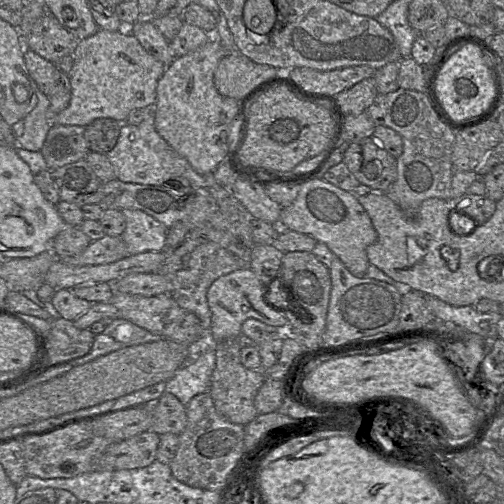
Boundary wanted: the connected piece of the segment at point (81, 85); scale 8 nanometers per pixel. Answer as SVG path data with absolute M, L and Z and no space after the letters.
M129 28L119 31L98 29L92 36L77 41L72 54L74 64L67 74L71 86L70 102L63 111L51 115L51 123L85 127L100 118L124 123L132 110L155 105L157 84L166 65L149 54Z

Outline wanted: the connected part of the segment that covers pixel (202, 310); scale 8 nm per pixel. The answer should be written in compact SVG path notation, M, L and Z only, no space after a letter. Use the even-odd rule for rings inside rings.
M213 242L203 243L194 249L187 267L170 276L172 282L170 295L179 307L198 317L204 331L209 331L211 326L211 312L207 303L209 287L217 278L246 266L242 259L220 245Z

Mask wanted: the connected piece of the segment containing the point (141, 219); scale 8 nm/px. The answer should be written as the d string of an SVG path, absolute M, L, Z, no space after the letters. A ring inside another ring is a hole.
M121 210L126 228L121 235L129 255L147 251L162 251L166 247L167 228L152 216L140 210Z

